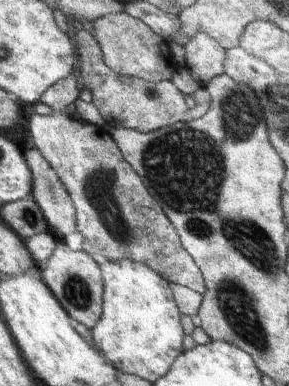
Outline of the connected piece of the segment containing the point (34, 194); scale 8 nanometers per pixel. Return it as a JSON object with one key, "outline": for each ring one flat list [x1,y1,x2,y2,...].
{"outline":[[25,148,23,155,33,176,30,198,40,207,49,231,62,241,77,230,76,210,71,196,40,151]]}

